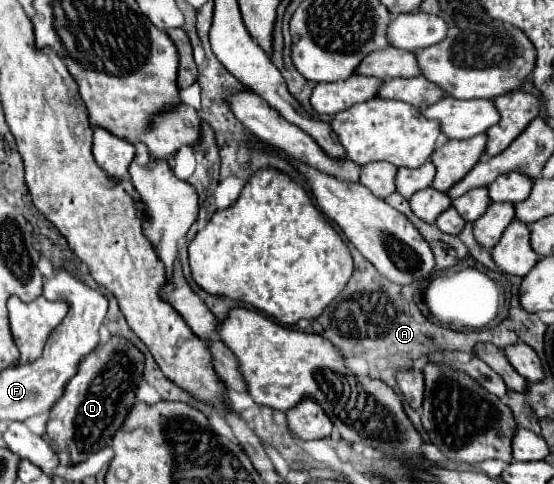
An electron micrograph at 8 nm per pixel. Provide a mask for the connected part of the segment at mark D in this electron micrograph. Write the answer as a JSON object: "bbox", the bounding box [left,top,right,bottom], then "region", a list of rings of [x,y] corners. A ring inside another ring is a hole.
{"bbox":[47,338,143,464],"region":[[[111,338],[107,346],[97,346],[79,364],[79,372],[67,382],[63,396],[49,410],[47,440],[57,454],[65,454],[71,464],[79,464],[93,452],[109,444],[125,414],[137,402],[135,390],[143,376],[143,354],[123,338]]]}

